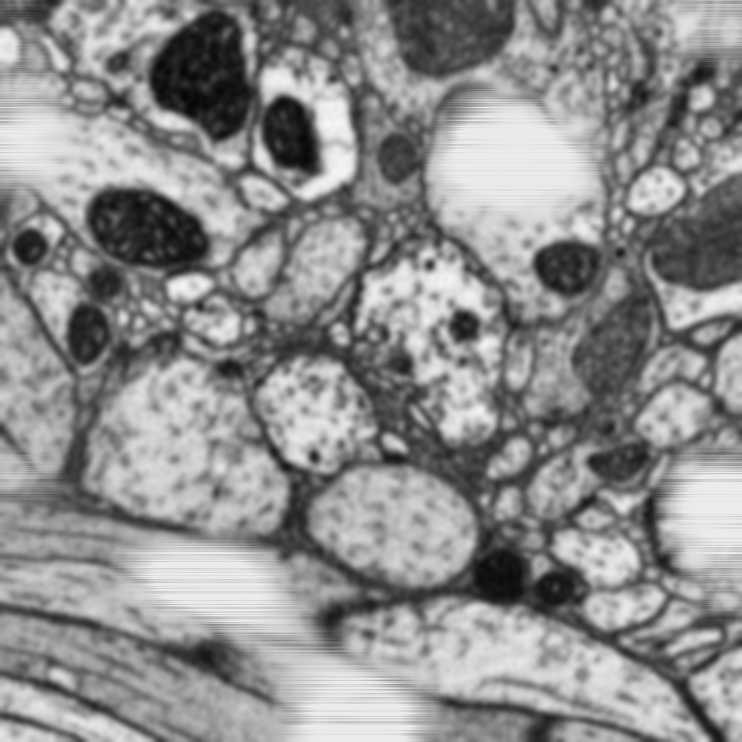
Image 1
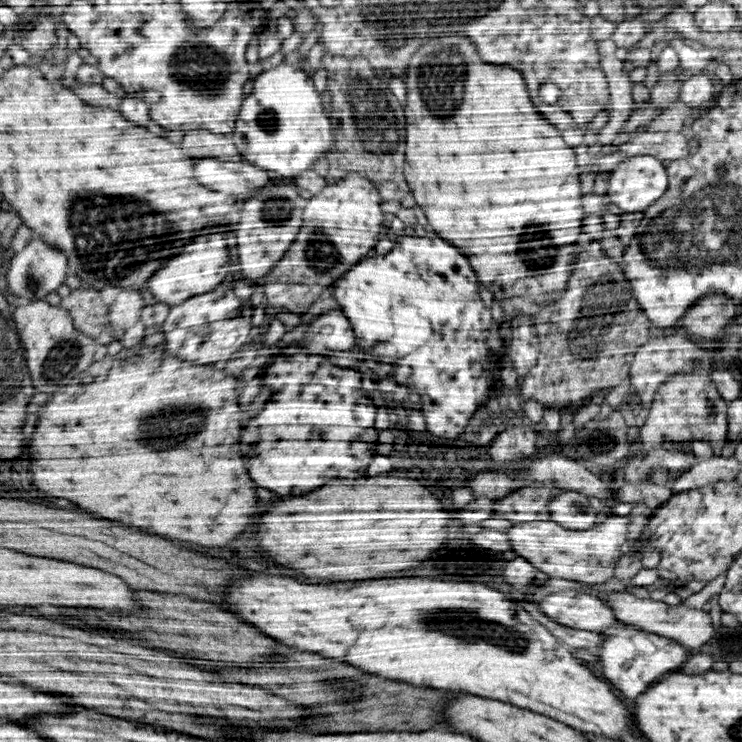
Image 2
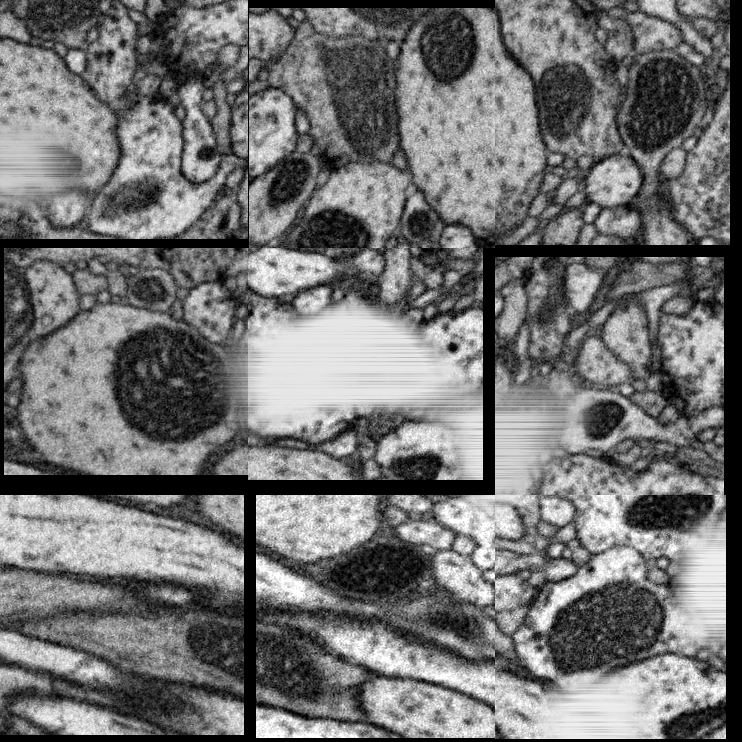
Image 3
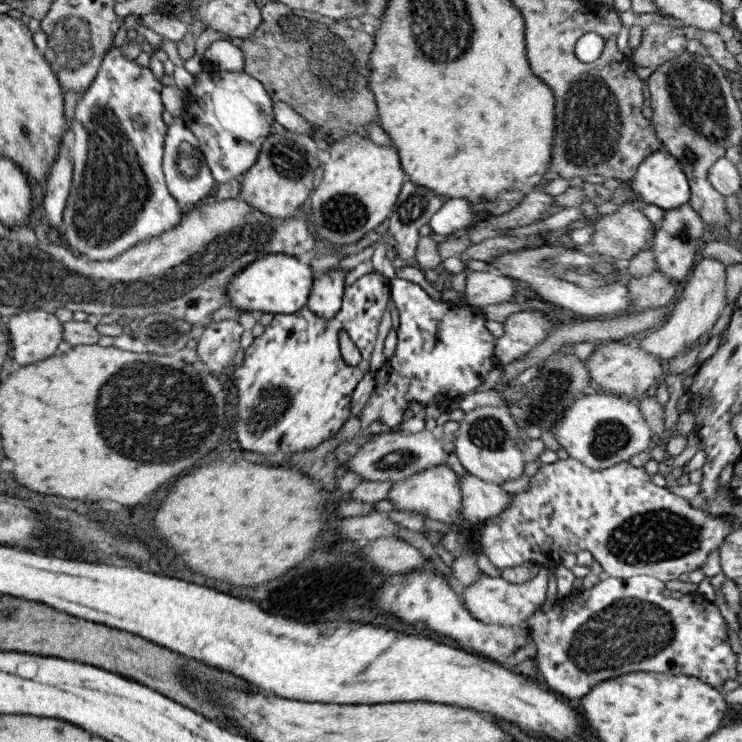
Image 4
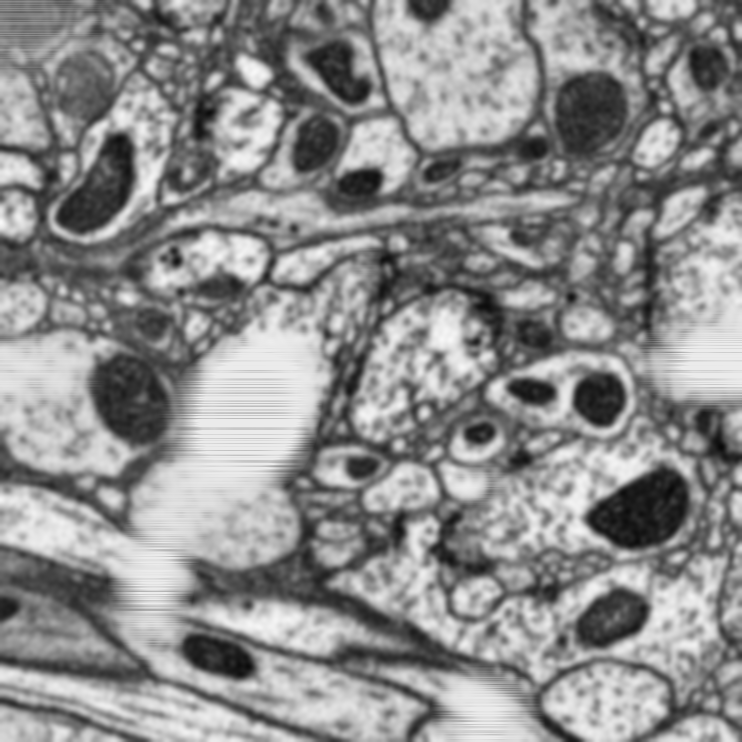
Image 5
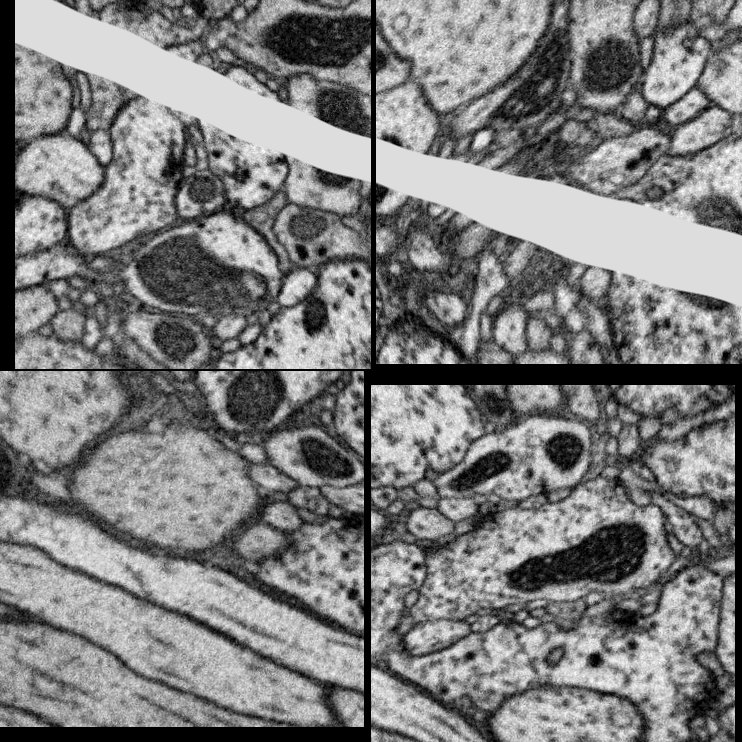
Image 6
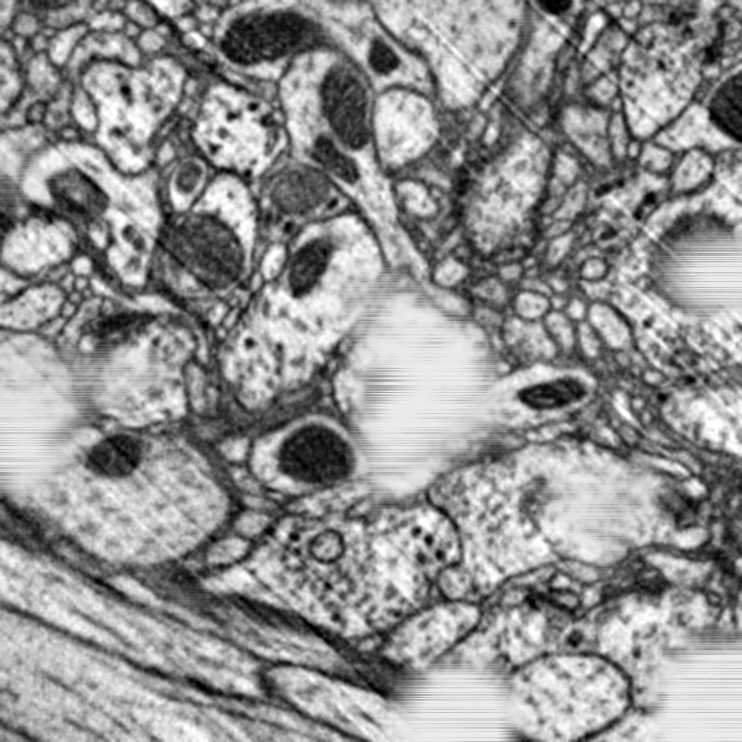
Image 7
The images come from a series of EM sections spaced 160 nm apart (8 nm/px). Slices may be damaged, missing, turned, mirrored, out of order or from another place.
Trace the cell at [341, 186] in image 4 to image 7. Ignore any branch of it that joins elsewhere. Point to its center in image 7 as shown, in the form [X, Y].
[404, 127]

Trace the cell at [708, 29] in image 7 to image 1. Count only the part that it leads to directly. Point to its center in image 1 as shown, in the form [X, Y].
[654, 194]

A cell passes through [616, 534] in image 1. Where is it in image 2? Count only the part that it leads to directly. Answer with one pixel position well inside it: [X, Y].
[588, 557]

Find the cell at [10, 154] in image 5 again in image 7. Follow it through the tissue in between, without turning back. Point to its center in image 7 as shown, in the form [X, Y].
[76, 181]

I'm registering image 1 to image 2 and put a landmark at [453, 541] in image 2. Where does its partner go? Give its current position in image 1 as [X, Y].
[462, 541]

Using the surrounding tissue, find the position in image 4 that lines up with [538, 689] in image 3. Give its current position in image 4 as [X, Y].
[568, 699]

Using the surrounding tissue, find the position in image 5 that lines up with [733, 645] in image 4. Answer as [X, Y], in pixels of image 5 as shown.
[721, 631]

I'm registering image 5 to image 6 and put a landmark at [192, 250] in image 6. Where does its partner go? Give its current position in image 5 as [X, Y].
[165, 240]

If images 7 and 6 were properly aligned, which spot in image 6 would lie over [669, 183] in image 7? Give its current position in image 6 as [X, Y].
[689, 127]

